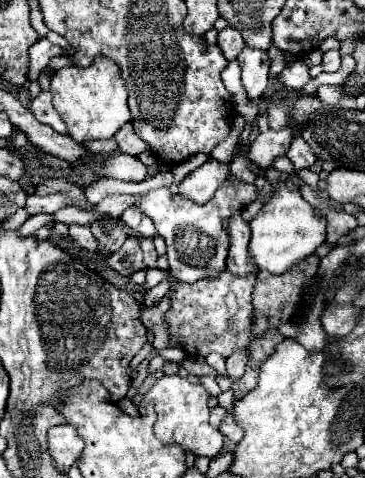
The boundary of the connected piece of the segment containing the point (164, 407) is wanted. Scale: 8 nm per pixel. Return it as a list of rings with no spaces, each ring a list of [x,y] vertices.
[[[163,376],[157,380],[151,390],[143,396],[141,402],[141,412],[149,404],[153,404],[157,412],[157,422],[155,422],[155,436],[163,444],[177,444],[185,452],[191,452],[195,456],[207,456],[215,458],[221,448],[223,448],[223,434],[209,424],[209,406],[207,406],[209,394],[201,384],[191,384],[183,376]]]

